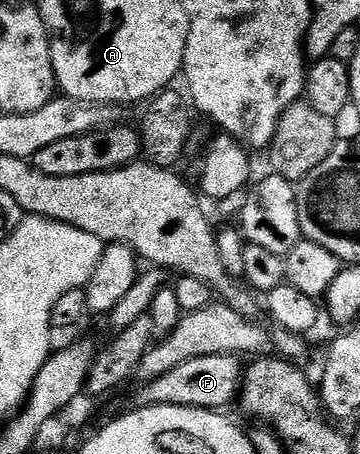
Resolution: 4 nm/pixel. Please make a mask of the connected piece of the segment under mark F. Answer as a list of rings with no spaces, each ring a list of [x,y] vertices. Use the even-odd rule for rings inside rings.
[[[208,354],[208,358],[192,358],[192,362],[180,362],[180,366],[168,370],[161,378],[152,378],[147,384],[139,383],[134,392],[134,408],[168,406],[188,406],[189,408],[208,408],[226,410],[230,403],[237,401],[242,387],[244,364],[237,356]]]

